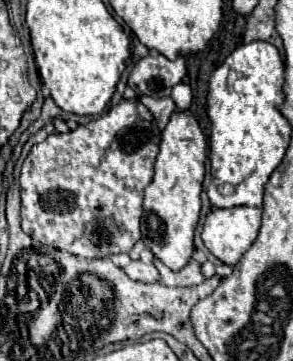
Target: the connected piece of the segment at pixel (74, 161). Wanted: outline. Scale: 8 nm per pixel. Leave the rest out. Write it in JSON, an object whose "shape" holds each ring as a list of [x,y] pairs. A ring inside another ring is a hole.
{"shape":[[[121,100],[99,118],[77,126],[67,134],[51,134],[35,144],[19,178],[21,228],[33,240],[67,250],[81,258],[101,258],[111,254],[127,254],[141,238],[141,204],[143,190],[153,180],[153,162],[159,150],[161,132],[153,114],[139,100]]]}

